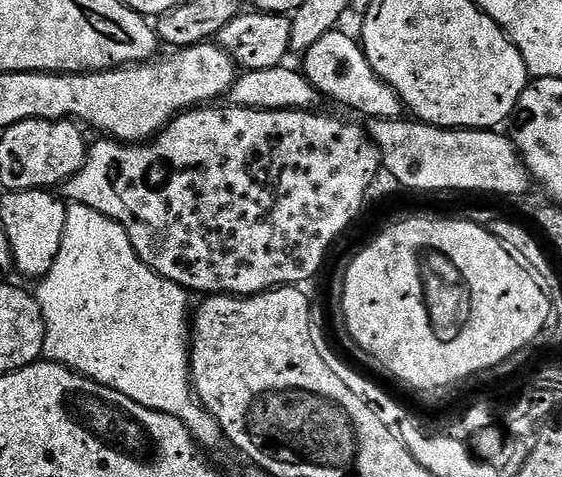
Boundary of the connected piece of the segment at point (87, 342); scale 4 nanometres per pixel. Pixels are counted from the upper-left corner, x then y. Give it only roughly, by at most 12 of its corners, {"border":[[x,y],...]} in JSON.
{"border":[[72,204],[36,283],[43,355],[221,426],[189,372],[190,291],[118,222]]}

